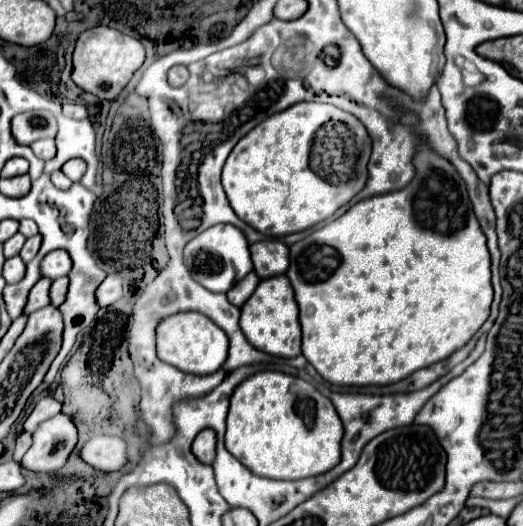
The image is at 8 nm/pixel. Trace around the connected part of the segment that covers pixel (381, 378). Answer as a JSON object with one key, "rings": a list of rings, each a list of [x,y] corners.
{"rings":[[[419,135],[419,145],[413,155],[415,165],[415,177],[411,183],[399,191],[391,191],[385,195],[377,195],[371,199],[363,199],[355,203],[347,213],[333,219],[331,223],[323,225],[321,229],[313,231],[305,239],[291,245],[291,265],[287,271],[287,277],[295,289],[295,301],[299,305],[299,321],[303,329],[303,357],[317,369],[317,373],[335,385],[387,385],[405,379],[417,369],[429,367],[445,357],[449,357],[453,351],[463,347],[473,333],[485,323],[489,317],[489,307],[493,301],[493,287],[491,287],[491,261],[489,251],[485,243],[485,235],[473,215],[471,201],[465,189],[465,181],[459,177],[455,167],[441,157],[437,151],[433,151],[423,135]]]}

